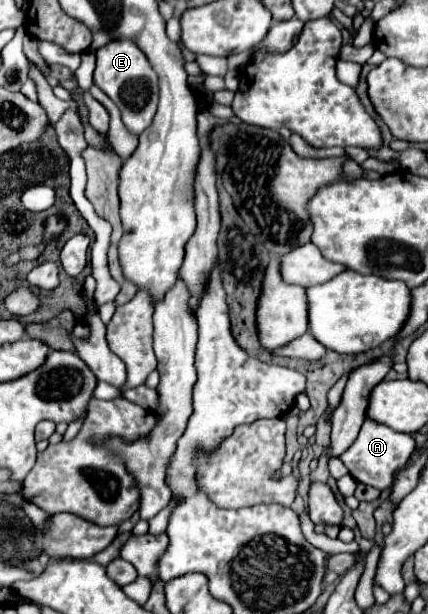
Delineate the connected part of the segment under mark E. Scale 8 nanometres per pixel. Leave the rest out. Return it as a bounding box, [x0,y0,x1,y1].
[93,40,157,136]

